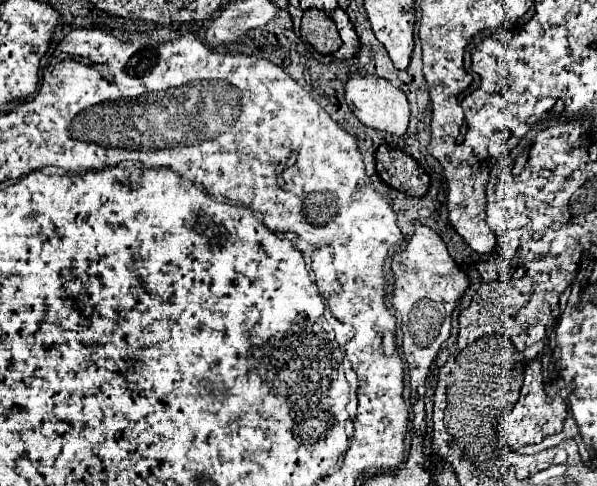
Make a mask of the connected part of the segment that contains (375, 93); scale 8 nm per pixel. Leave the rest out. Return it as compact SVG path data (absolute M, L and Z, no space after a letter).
M364 73L352 75L348 79L348 83L346 83L346 103L352 107L352 111L356 113L356 117L366 127L374 127L374 129L380 129L380 131L388 131L388 133L398 135L398 137L406 133L408 117L410 117L408 99L404 95L404 91L400 91L398 87L394 87L392 83L388 83L384 77L364 75Z

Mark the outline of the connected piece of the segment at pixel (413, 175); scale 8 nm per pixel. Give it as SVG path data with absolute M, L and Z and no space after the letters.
M388 143L378 147L376 171L384 183L412 197L422 197L428 191L428 175L416 163L416 159Z

